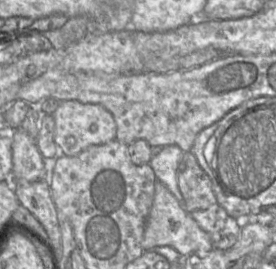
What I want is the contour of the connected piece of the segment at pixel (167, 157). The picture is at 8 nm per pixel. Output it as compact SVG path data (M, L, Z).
M177 145L164 146L161 152L153 156L148 164L153 169L157 180L167 186L181 207L186 210L186 203L177 179L177 169L183 154L184 151Z

